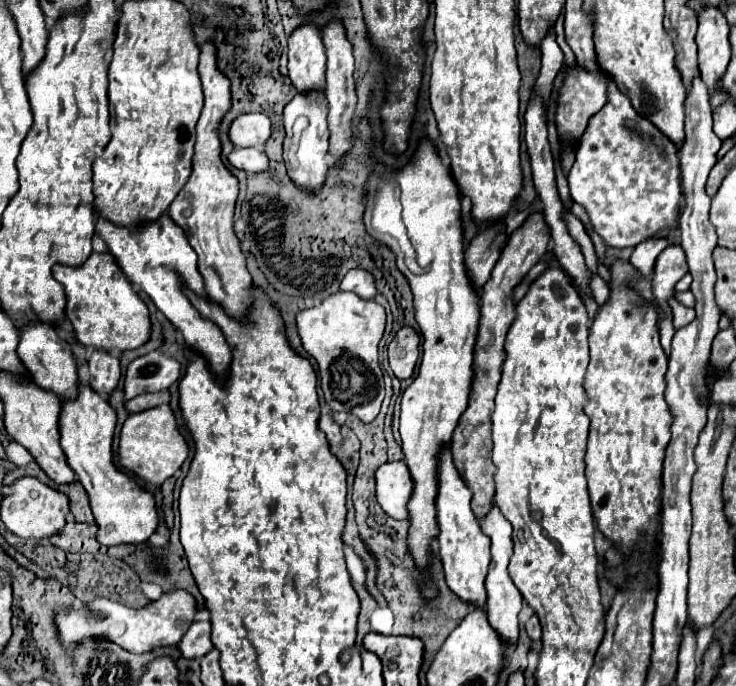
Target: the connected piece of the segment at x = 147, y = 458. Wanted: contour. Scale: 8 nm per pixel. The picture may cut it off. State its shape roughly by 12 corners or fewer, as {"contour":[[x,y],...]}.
{"contour":[[167,404],[129,414],[119,464],[149,486],[189,448]]}

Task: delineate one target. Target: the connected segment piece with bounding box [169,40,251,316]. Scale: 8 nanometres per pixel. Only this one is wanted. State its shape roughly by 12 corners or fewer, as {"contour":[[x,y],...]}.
{"contour":[[201,46],[205,106],[193,170],[169,216],[197,252],[205,290],[227,314],[249,304],[233,230],[239,180],[223,164],[229,78]]}

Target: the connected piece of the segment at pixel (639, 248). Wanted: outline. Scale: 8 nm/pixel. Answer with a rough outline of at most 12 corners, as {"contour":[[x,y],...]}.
{"contour":[[647,238],[635,246],[631,262],[649,276],[667,238]]}

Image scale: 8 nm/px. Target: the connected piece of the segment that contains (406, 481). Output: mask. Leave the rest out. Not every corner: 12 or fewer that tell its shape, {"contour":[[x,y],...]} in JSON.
{"contour":[[403,460],[375,472],[377,502],[405,520],[413,478]]}

